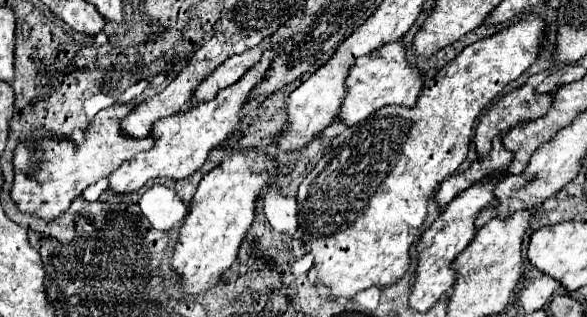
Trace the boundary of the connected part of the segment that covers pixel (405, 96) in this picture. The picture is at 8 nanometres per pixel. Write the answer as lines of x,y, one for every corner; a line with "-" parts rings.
401,41
387,43
381,49
377,49
375,53
359,57
353,65
353,71
349,69
349,77
345,83
347,83
345,85
347,95
339,109
339,119
345,125
355,125
385,105
413,107
423,89
421,73
415,71
409,65
409,61
405,59
405,49
403,49

